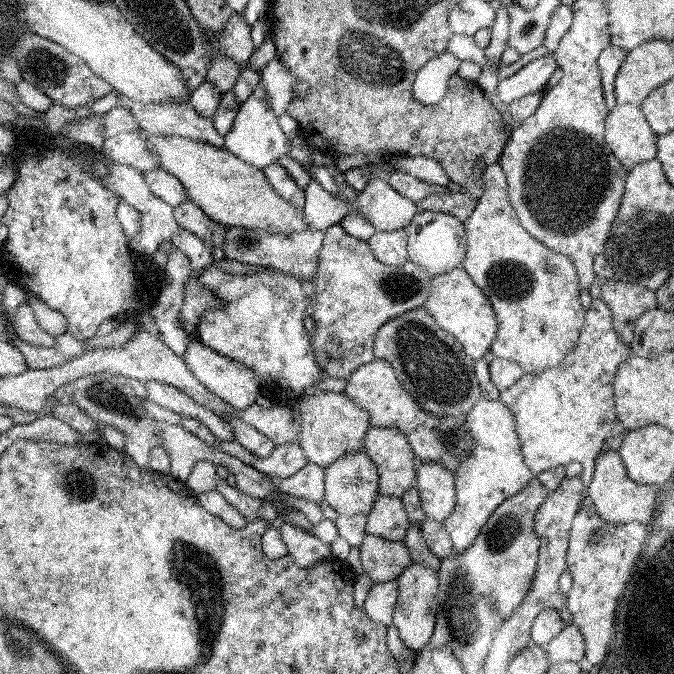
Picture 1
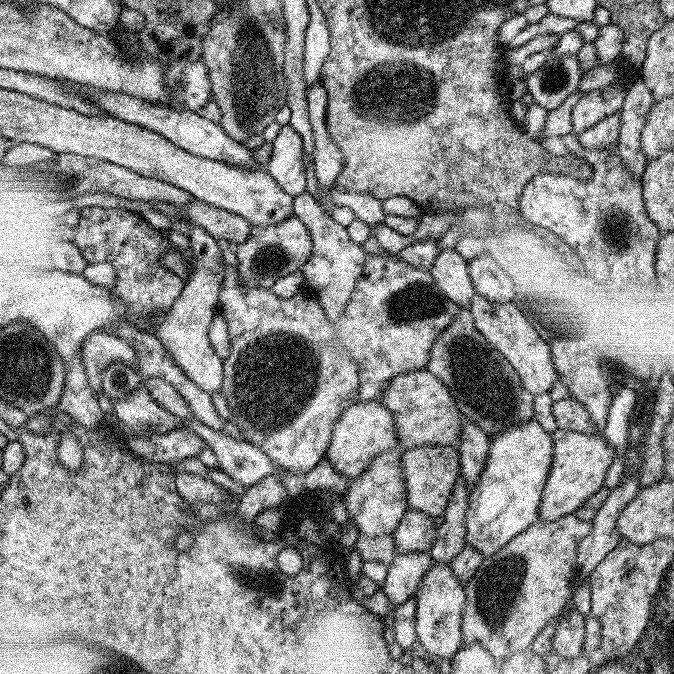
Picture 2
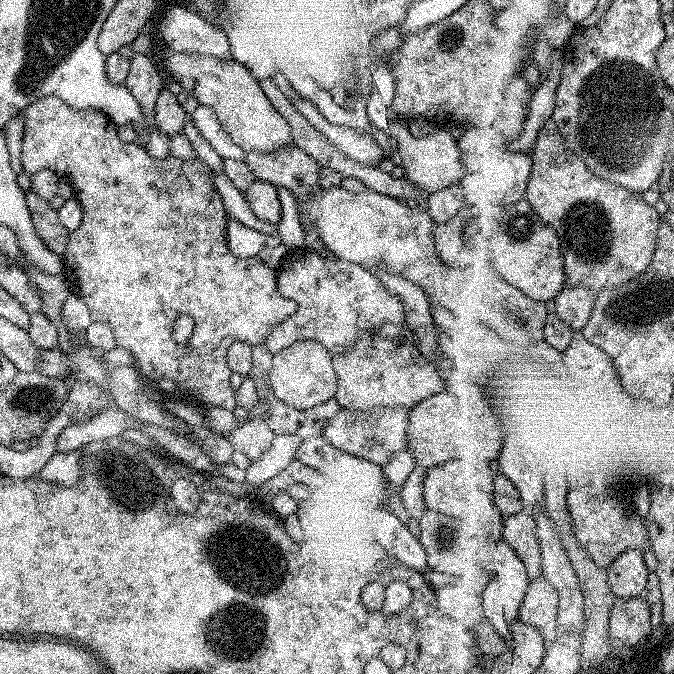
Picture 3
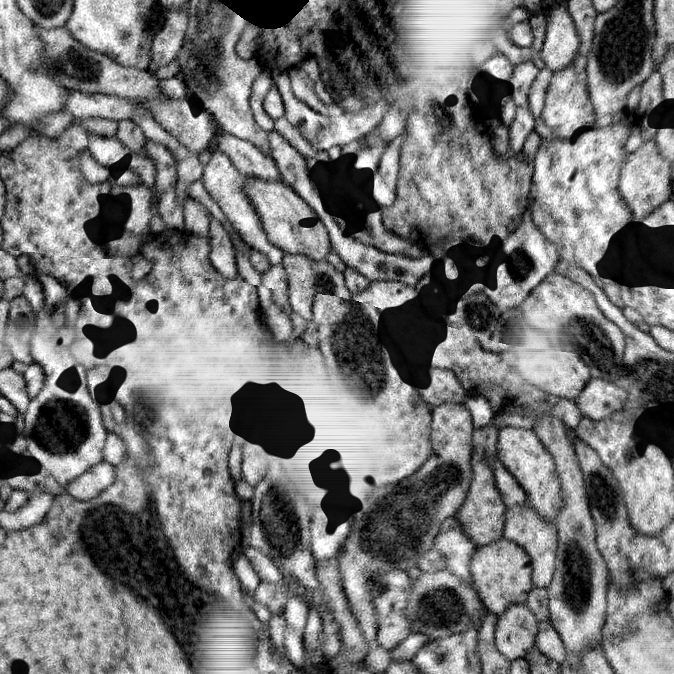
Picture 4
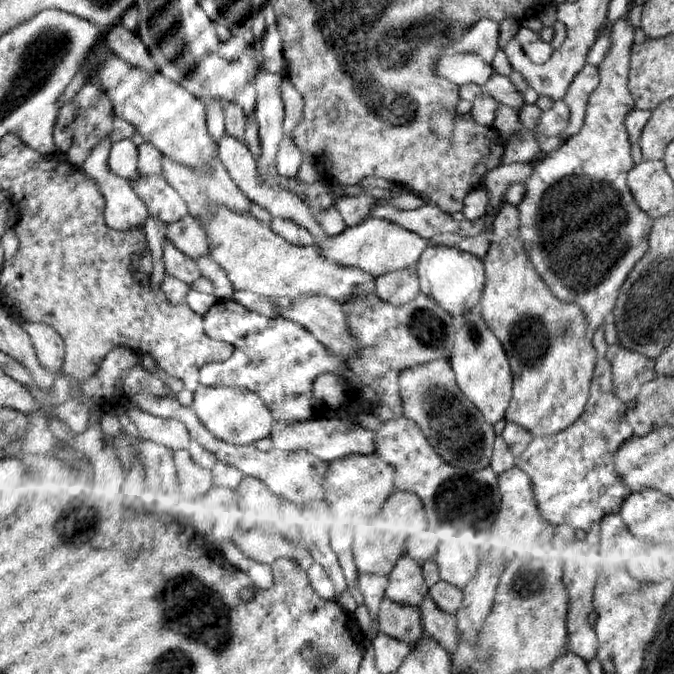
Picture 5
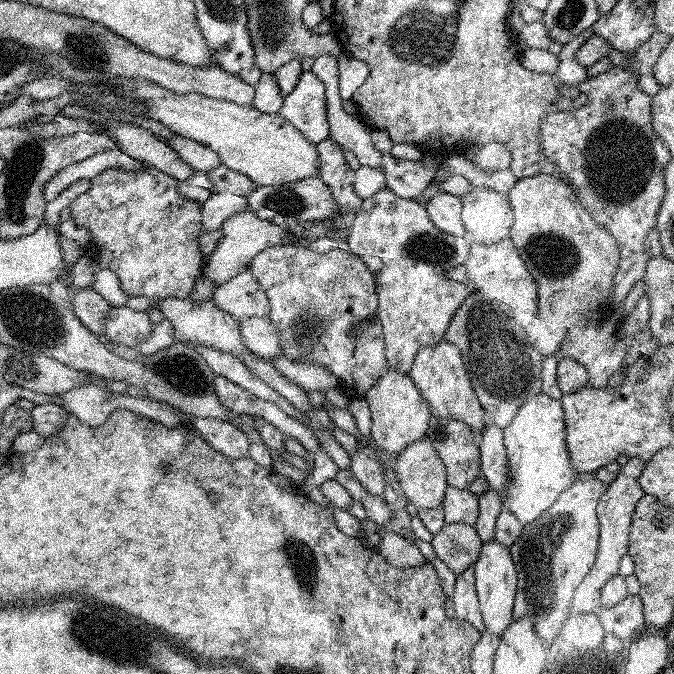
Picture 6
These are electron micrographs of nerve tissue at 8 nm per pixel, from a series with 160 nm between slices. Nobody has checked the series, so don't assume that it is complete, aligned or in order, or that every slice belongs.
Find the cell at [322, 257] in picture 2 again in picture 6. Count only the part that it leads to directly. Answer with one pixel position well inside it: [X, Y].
[332, 167]

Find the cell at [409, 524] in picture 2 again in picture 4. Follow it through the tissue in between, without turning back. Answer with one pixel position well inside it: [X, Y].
[517, 631]

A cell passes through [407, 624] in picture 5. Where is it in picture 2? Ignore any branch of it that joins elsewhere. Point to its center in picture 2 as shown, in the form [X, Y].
[404, 575]

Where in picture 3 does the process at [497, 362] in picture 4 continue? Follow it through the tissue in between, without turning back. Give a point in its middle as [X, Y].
[371, 230]

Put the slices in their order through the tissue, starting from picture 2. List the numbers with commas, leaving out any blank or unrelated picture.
2, 6, 1, 5, 3, 4

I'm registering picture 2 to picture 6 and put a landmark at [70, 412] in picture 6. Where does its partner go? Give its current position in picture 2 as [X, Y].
[44, 447]

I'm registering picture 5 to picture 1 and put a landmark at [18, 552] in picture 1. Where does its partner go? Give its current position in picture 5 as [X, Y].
[12, 599]

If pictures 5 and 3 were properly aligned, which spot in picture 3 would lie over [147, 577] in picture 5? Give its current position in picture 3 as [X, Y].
[218, 537]

